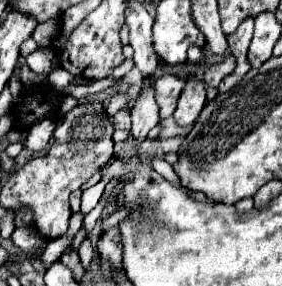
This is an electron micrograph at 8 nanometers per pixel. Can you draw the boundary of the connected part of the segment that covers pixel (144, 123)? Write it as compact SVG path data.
M145 85L131 109L131 135L135 141L143 141L147 133L159 123L159 105L155 101L155 87Z

